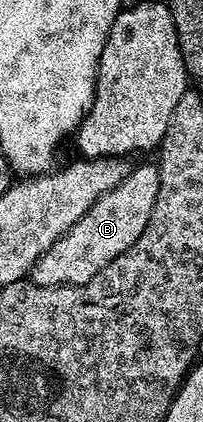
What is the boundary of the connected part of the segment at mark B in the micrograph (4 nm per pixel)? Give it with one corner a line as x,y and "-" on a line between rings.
134,166
119,186
99,197
99,201
95,201
95,205
91,205
91,209
87,209
87,213
83,213
83,217
79,217
79,221
75,221
75,225
71,225
71,229
67,229
67,233
63,233
63,237
59,237
55,245
51,245
51,249
47,249
47,253
43,253
39,261
35,261
31,282
44,287
74,287
91,281
91,277
95,277
99,269
115,261
119,253
131,249
139,233
147,229
147,221
151,217
151,209
155,209
160,184
156,166

